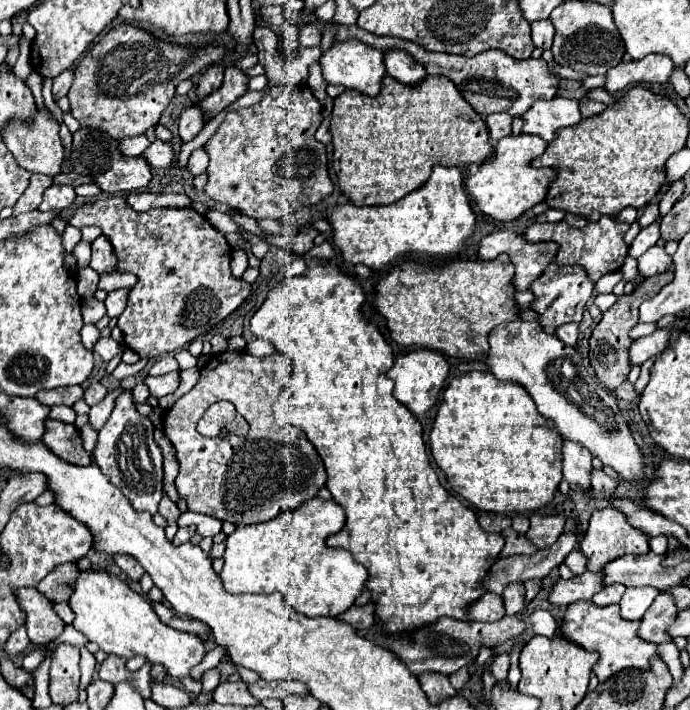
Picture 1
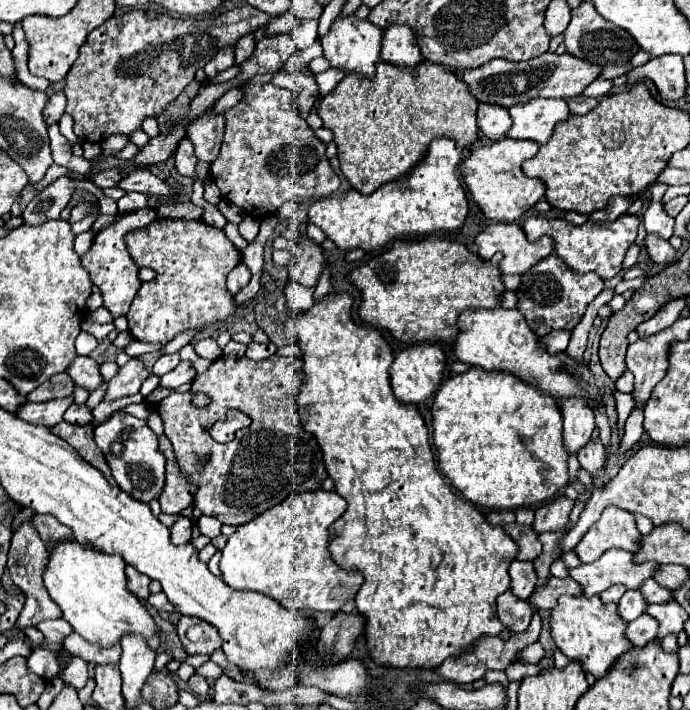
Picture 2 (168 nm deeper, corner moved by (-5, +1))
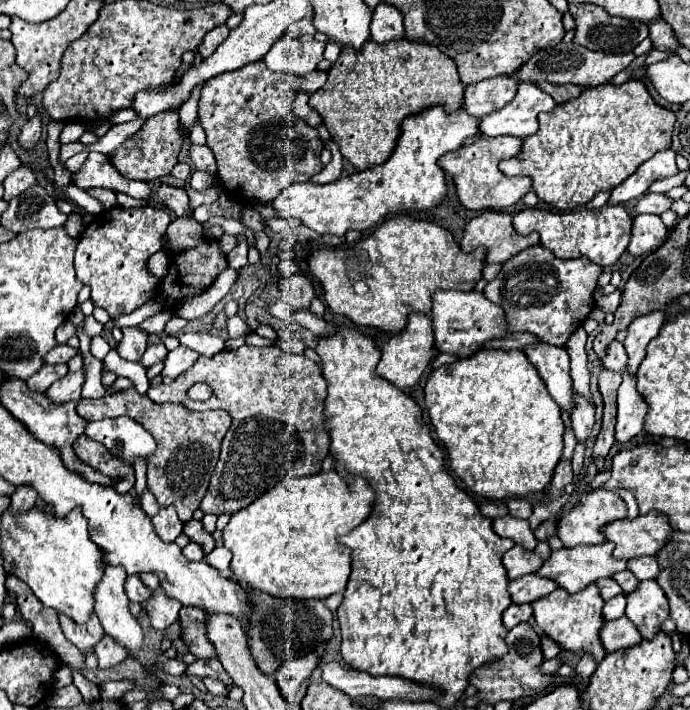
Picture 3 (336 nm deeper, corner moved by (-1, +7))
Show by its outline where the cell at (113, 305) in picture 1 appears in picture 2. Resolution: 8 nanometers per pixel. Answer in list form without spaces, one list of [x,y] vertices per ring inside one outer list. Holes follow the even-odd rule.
[[[151,207],[139,209],[139,221],[137,221],[135,215],[125,215],[125,217],[121,217],[117,223],[113,223],[113,225],[109,225],[107,229],[99,231],[99,233],[95,235],[95,239],[93,239],[93,247],[89,249],[89,253],[85,253],[85,255],[81,257],[83,267],[85,267],[85,269],[89,271],[89,275],[91,275],[91,281],[93,281],[93,283],[101,289],[101,293],[103,293],[103,305],[111,311],[113,317],[127,315],[127,311],[129,311],[129,307],[131,307],[131,301],[133,301],[135,293],[137,293],[139,287],[141,287],[141,281],[139,281],[139,277],[137,277],[139,267],[135,265],[135,261],[133,261],[131,255],[127,253],[123,235],[125,235],[127,231],[133,231],[133,229],[137,227],[137,223],[139,223],[139,227],[145,227],[145,225],[149,225],[149,223],[155,221],[155,219],[157,219],[157,213],[155,213],[155,209],[151,209]]]

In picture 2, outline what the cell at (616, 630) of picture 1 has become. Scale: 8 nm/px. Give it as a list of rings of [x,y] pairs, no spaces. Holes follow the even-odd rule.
[[[599,595],[593,597],[559,597],[557,607],[551,611],[551,635],[555,645],[569,657],[577,659],[583,665],[583,671],[595,675],[597,679],[605,677],[607,671],[619,661],[621,655],[633,649],[633,643],[625,637],[627,621],[619,619],[615,603],[603,603]]]

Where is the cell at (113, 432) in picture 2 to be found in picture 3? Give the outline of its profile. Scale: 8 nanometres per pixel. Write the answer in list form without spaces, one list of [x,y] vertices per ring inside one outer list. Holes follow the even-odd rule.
[[[103,419],[85,427],[85,437],[103,443],[113,455],[133,463],[135,455],[147,457],[155,451],[155,439],[133,419]]]

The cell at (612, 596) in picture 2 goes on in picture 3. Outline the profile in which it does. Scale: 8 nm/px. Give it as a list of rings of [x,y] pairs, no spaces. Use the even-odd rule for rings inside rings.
[[[599,579],[597,581],[597,587],[599,587],[599,593],[601,593],[601,597],[605,601],[611,599],[611,597],[615,597],[615,595],[619,595],[619,593],[623,593],[621,587],[613,579]]]

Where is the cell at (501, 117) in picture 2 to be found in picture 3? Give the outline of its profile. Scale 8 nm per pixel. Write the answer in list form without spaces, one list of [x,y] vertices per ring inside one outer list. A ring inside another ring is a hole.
[[[507,75],[467,85],[463,95],[463,109],[469,115],[481,119],[491,111],[497,111],[499,107],[507,105],[515,97],[517,87],[519,83]]]

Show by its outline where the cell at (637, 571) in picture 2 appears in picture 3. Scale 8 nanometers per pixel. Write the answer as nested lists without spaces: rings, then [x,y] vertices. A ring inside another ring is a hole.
[[[603,541],[599,545],[577,545],[577,547],[571,547],[571,549],[561,547],[557,551],[551,551],[549,559],[543,561],[537,575],[553,579],[559,587],[563,587],[569,593],[577,593],[577,591],[585,589],[589,583],[595,583],[597,579],[603,579],[603,577],[611,577],[611,575],[615,575],[623,569],[627,569],[627,561],[615,559],[611,555],[611,543]]]

